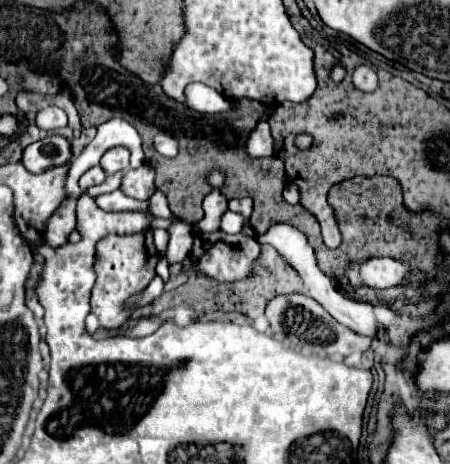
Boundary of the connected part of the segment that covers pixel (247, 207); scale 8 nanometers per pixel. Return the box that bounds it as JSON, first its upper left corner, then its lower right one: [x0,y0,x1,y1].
[229,197,253,219]

